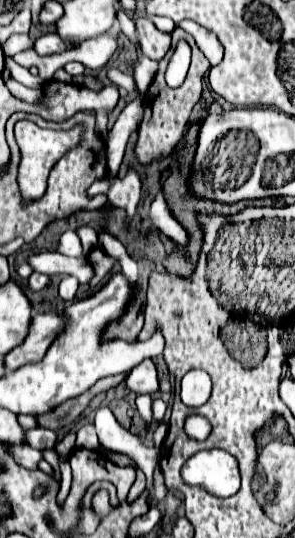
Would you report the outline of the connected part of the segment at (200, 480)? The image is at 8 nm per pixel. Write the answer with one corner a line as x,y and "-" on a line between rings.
223,449
199,451
181,469
189,485
199,485
217,497
235,495
239,489
239,467
233,455

